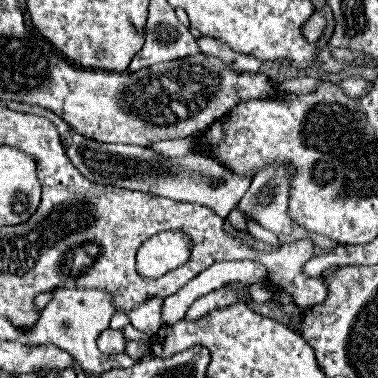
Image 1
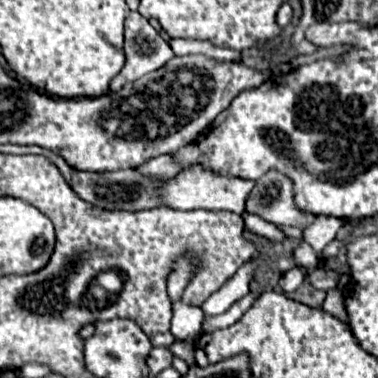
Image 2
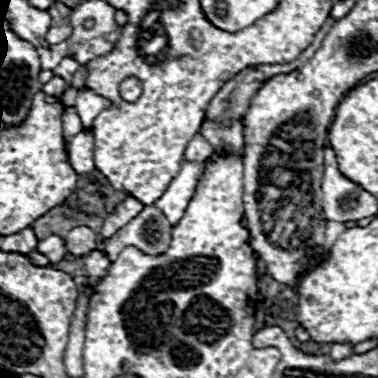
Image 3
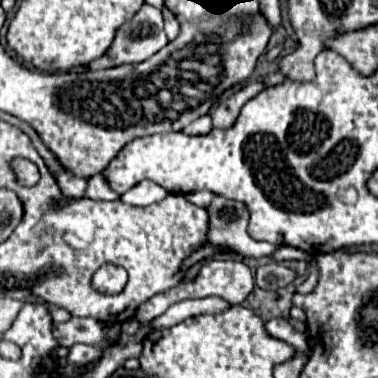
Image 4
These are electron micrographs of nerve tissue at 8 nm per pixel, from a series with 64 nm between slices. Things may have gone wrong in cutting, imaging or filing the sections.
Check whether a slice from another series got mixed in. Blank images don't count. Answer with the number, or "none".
none

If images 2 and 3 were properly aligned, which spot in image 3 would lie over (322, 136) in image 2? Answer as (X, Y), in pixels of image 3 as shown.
(178, 314)

